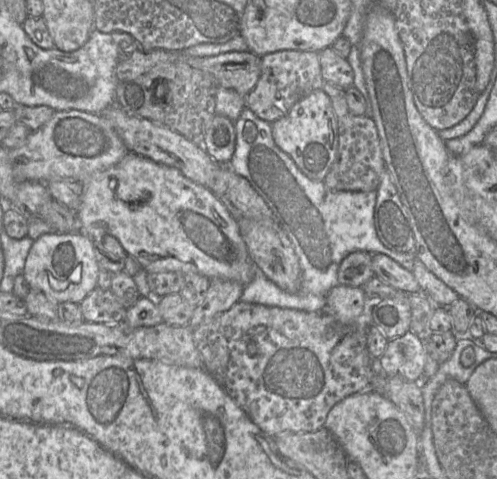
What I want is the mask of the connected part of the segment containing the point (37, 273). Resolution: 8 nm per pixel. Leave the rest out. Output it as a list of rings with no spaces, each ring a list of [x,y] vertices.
[[[80,232],[48,233],[41,235],[31,246],[26,258],[24,276],[31,288],[44,292],[61,302],[80,303],[98,287],[98,265],[92,240]]]

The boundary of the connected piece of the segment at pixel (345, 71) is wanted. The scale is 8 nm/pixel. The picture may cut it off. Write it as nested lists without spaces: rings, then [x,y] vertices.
[[[331,47],[318,52],[321,75],[325,82],[347,89],[353,85],[354,74],[348,61]]]

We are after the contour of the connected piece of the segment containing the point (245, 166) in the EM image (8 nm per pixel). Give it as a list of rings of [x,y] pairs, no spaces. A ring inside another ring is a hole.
[[[247,106],[235,121],[235,130],[235,152],[229,165],[236,174],[249,181],[272,210],[287,233],[301,268],[301,285],[297,293],[282,290],[258,268],[254,279],[244,287],[241,301],[307,312],[325,311],[327,294],[339,284],[339,266],[347,255],[355,251],[385,254],[403,268],[413,271],[416,260],[413,252],[393,251],[378,238],[374,223],[376,190],[332,191],[323,181],[311,180],[275,144],[272,123],[260,119]]]

